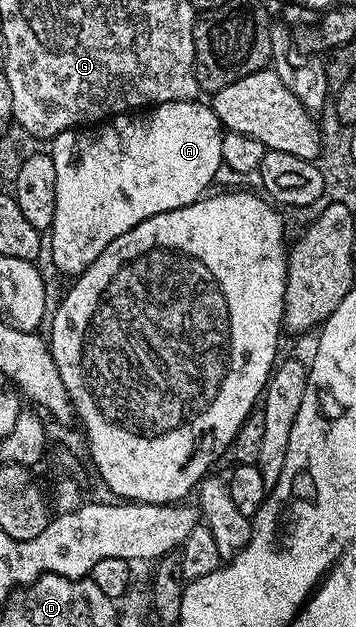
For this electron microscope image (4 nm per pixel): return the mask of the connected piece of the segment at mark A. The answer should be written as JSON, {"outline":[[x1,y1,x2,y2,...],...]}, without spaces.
{"outline":[[187,99,186,101,158,103,155,107,145,110,143,113,113,115,111,119,101,122,99,125,89,126,87,129,63,131,58,133,55,139,51,140,50,147,52,148,50,148,50,154,54,161,54,173,56,174,54,221,50,232,50,238,52,238,52,263,62,274,68,275,67,277,81,275,98,257,98,253,102,253,102,249,106,249,106,245,110,245,110,241,122,237,122,233,134,229,134,225,138,225,158,213,166,213,167,211,173,211,179,207,195,203,197,199,201,198,209,190,207,187,211,185,212,178,219,173,220,169,222,170,222,143,225,130,220,126,220,119,214,114,211,106,207,102,200,102]]}

